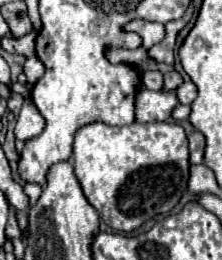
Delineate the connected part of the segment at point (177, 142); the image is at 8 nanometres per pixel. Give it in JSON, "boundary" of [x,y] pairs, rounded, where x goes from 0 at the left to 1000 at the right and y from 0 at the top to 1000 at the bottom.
{"boundary":[[[797,469],[491,485],[383,477],[329,546],[338,677],[455,846],[536,892],[635,877],[698,831],[761,823],[815,769],[851,692],[851,577],[833,500]]]}

